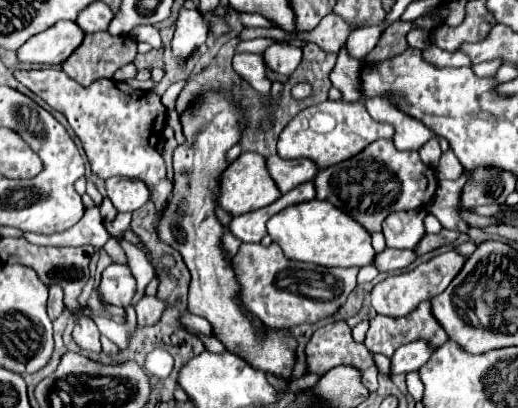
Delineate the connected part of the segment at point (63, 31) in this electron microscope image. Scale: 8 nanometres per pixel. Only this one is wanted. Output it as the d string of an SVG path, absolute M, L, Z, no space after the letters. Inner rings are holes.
M57 22L49 30L29 38L17 54L19 60L29 64L59 66L77 50L77 46L81 46L83 38L85 32L75 22Z

